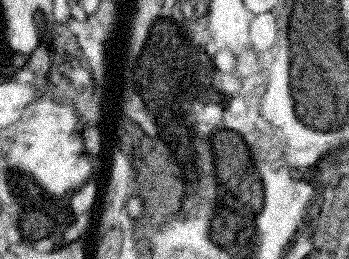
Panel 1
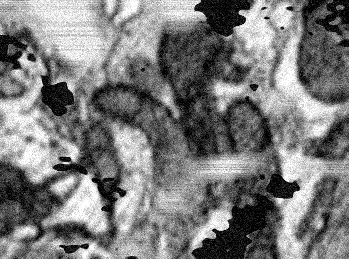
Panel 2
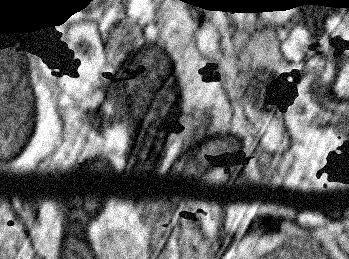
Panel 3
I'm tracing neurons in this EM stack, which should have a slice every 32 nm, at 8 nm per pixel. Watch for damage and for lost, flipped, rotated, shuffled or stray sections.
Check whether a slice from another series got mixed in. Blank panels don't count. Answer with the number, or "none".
none

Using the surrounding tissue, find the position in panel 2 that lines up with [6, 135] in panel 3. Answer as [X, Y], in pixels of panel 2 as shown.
[327, 78]

